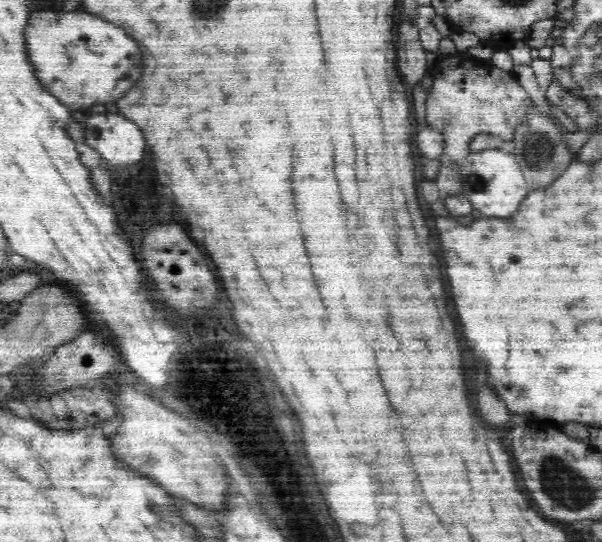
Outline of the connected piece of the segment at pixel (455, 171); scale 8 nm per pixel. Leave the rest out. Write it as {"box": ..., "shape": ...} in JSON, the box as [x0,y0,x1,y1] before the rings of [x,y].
{"box":[425,64,526,200],"shape":[[[494,64],[490,68],[472,66],[470,70],[436,68],[432,88],[425,90],[426,122],[431,129],[443,136],[443,155],[439,157],[439,172],[435,178],[442,200],[454,194],[461,194],[461,165],[469,155],[469,144],[477,134],[488,133],[501,136],[503,140],[514,138],[515,110],[519,103],[525,103],[526,90],[518,83],[511,71],[505,71]]]}

